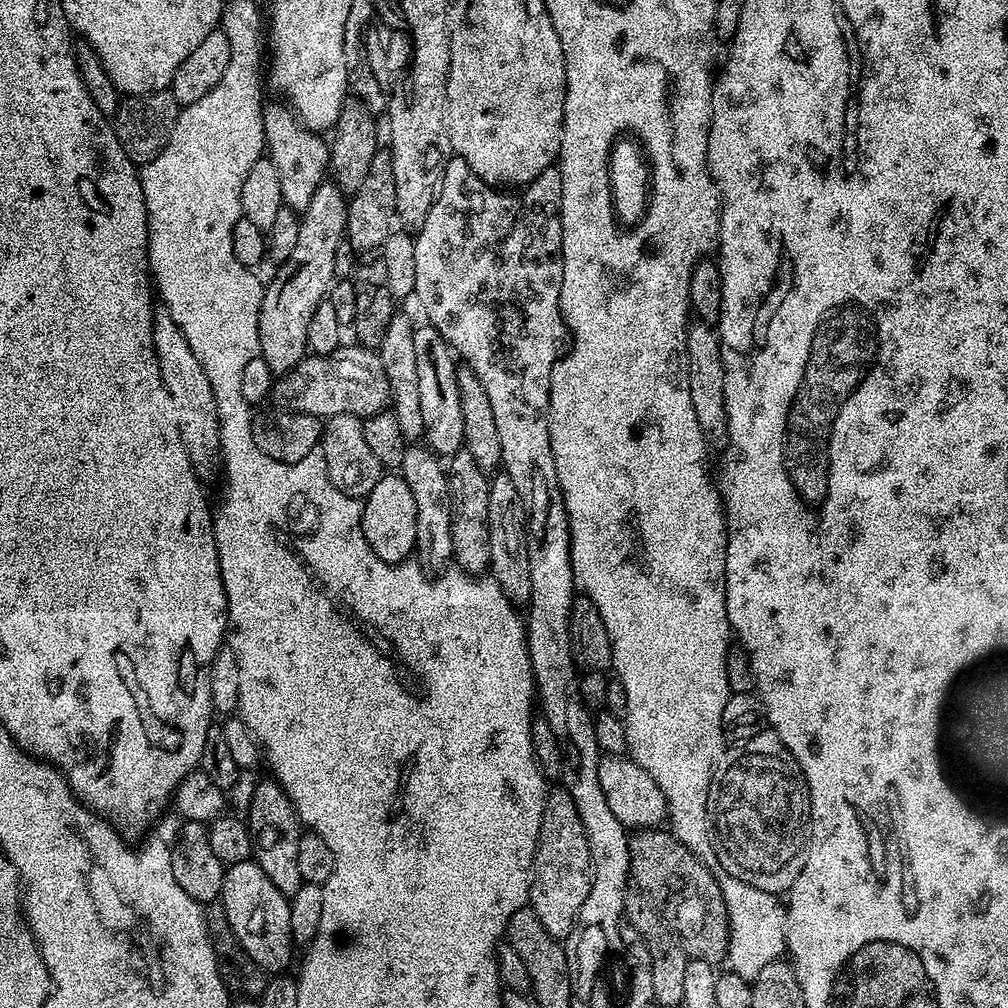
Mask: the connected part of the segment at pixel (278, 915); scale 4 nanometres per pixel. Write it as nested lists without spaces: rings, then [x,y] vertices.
[[[249,858],[237,864],[227,865],[220,900],[226,910],[232,932],[238,938],[242,950],[252,959],[252,963],[263,968],[265,973],[280,974],[292,960],[292,927],[290,926],[289,897],[284,896],[266,878],[266,874]]]

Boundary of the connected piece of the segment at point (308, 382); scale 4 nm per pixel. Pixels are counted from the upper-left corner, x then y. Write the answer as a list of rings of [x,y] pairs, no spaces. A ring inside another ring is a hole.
[[[361,344],[341,345],[330,355],[307,355],[298,366],[283,373],[272,386],[270,400],[277,409],[317,418],[350,414],[360,419],[385,411],[391,403],[389,379],[379,353]]]

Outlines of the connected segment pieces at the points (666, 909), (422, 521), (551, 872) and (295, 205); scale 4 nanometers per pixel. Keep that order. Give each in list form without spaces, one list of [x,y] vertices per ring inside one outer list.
[[[663,827],[659,828],[642,828],[633,831],[628,837],[628,849],[630,850],[630,862],[632,863],[632,870],[630,873],[631,879],[634,881],[635,887],[643,892],[653,904],[660,910],[660,915],[668,921],[668,927],[676,933],[680,943],[684,945],[685,952],[694,960],[701,960],[702,962],[710,962],[713,966],[719,965],[727,957],[728,954],[728,939],[730,938],[730,926],[728,925],[728,911],[726,910],[726,898],[722,898],[722,890],[720,889],[720,882],[717,873],[712,873],[713,869],[709,865],[703,864],[701,860],[695,856],[692,851],[686,846],[682,846],[682,842],[678,842],[678,838],[672,835],[671,831],[665,830]]]
[[[420,446],[405,447],[402,465],[402,475],[406,486],[410,486],[410,494],[414,494],[416,507],[418,534],[416,535],[415,555],[425,569],[440,570],[447,565],[444,563],[452,560],[452,503],[450,502],[448,474],[445,465],[431,448],[416,447]]]
[[[549,791],[544,802],[540,843],[536,845],[536,862],[530,872],[530,907],[550,935],[564,938],[575,926],[582,902],[590,894],[592,859],[582,818],[578,818],[578,806],[574,806],[574,798],[570,798],[568,791],[559,791]]]
[[[287,103],[264,104],[264,142],[266,152],[278,166],[278,182],[282,182],[282,198],[285,205],[297,214],[303,213],[314,198],[314,190],[325,183],[326,169],[330,164],[330,144],[319,131],[308,128]]]

